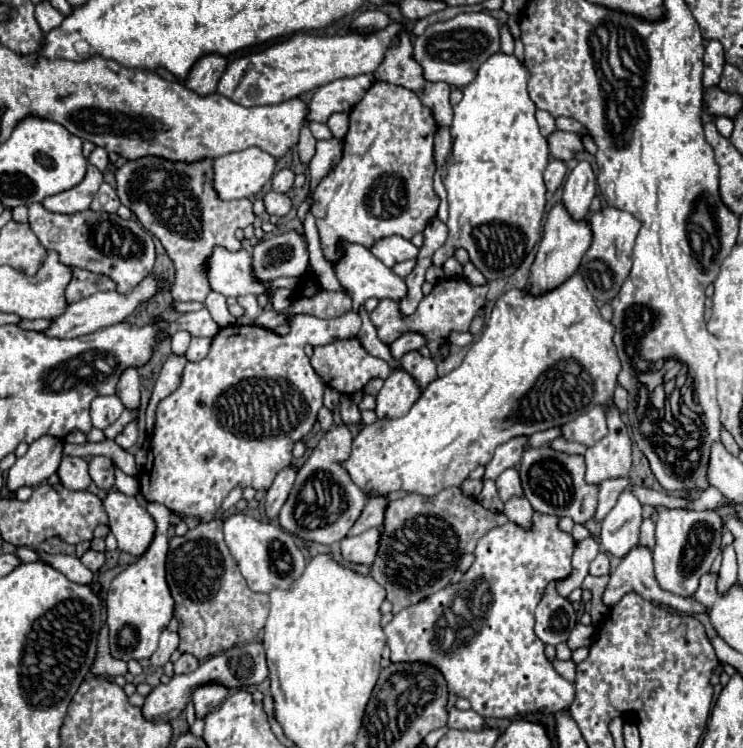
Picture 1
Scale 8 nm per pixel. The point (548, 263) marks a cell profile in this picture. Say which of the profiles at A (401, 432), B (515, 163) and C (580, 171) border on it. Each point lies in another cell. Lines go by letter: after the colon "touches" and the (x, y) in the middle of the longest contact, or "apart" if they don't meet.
A: touches (550, 290)
B: touches (542, 228)
C: touches (569, 213)

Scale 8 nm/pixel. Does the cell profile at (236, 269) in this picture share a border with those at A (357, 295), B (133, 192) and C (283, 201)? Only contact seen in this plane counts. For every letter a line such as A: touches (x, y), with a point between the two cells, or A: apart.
A: apart
B: touches (209, 255)
C: apart

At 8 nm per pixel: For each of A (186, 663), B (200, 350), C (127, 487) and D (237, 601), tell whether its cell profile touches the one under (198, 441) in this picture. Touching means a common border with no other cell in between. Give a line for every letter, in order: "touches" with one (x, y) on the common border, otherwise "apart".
A: apart
B: touches (204, 356)
C: touches (138, 483)
D: touches (209, 521)

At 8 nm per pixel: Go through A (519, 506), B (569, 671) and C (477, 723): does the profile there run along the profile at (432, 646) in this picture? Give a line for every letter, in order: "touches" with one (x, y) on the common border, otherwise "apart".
A: touches (520, 524)
B: touches (560, 674)
C: touches (477, 713)

